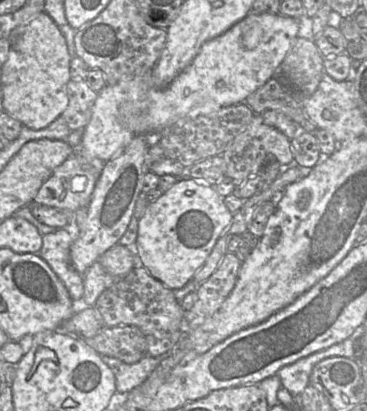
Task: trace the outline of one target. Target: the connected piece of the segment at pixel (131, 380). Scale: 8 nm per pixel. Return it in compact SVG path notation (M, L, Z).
M100 355L104 363L112 370L115 376L116 392L119 393L129 393L140 386L166 356L145 355L138 362L128 364L110 356Z

